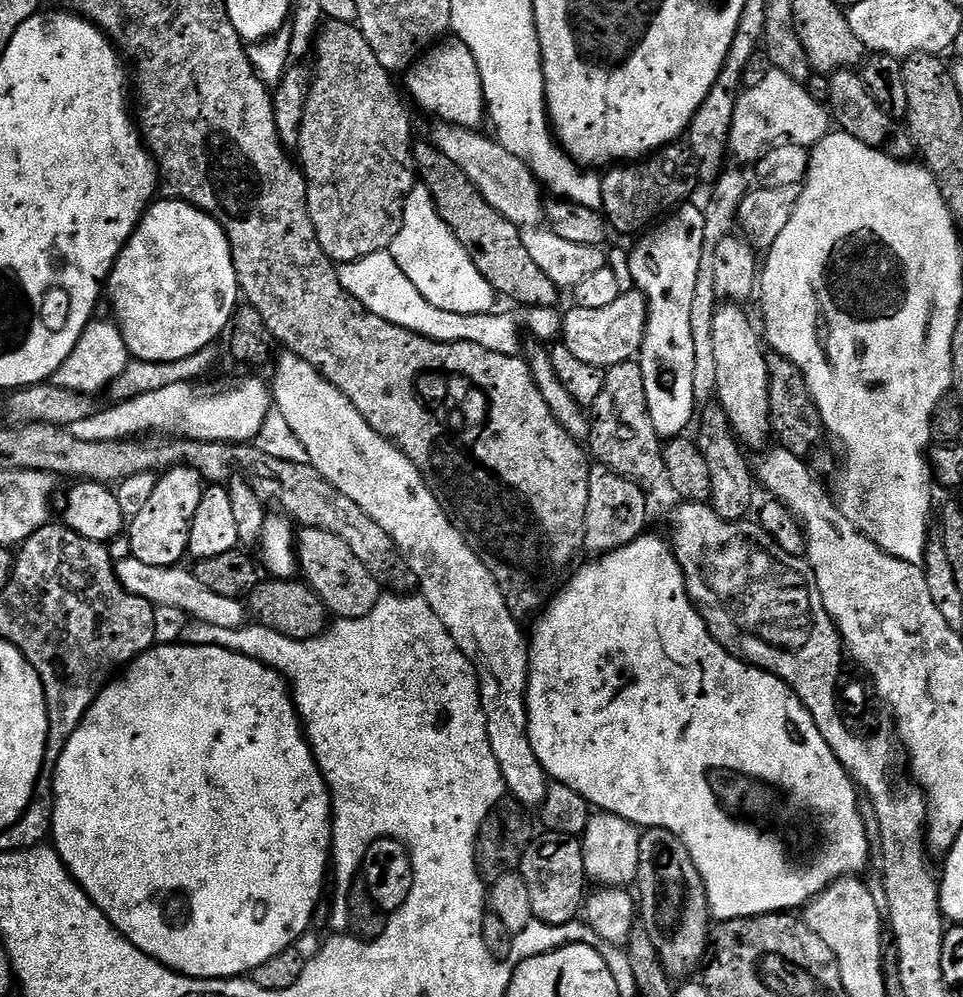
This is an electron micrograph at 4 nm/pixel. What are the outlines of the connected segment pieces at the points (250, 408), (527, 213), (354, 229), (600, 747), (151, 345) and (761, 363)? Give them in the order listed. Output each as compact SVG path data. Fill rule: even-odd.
M244 380L241 382L237 388L228 388L225 392L199 392L196 389L197 385L195 383L190 384L179 384L178 386L165 386L162 390L154 390L154 394L142 394L138 398L130 398L129 400L121 400L119 402L113 403L111 406L113 408L108 409L106 412L104 410L98 410L95 415L90 418L84 418L82 422L74 422L70 425L70 429L74 437L80 438L83 442L106 442L107 440L125 440L129 438L140 438L144 435L143 432L169 432L172 438L183 438L186 440L197 440L197 441L208 441L210 443L222 443L222 444L234 444L234 445L247 445L249 442L255 440L259 431L262 430L262 424L267 418L267 414L274 408L274 401L272 398L272 393L270 391L269 385L264 384L260 380Z
M443 122L435 126L437 128L433 130L430 142L436 151L446 154L446 158L450 158L450 162L454 162L454 166L458 166L462 174L466 174L466 178L470 178L482 198L486 198L486 202L490 202L490 206L494 206L498 214L505 216L521 230L537 227L544 220L545 201L540 200L542 185L530 166L522 162L522 158L514 158L514 154L510 154L506 146L502 146L491 135L483 136L483 131L459 128L456 124Z
M328 22L319 29L314 40L314 60L316 56L316 68L312 72L312 87L308 89L308 101L302 118L302 130L300 131L300 142L298 145L298 164L308 181L308 213L314 222L314 230L318 242L333 262L337 265L349 264L355 260L366 258L370 254L387 252L391 249L394 238L398 238L398 230L402 230L404 211L406 210L406 198L410 190L418 183L418 169L414 155L414 139L412 140L412 120L392 85L393 77L374 58L374 50L370 50L370 42L360 32L356 24L338 24Z
M645 534L639 536L633 544L628 544L625 548L618 549L617 552L605 552L599 558L592 558L589 564L584 564L580 569L578 568L567 577L566 583L552 597L548 607L539 613L538 619L535 621L535 623L537 622L536 629L530 632L530 647L528 649L528 733L530 734L530 746L534 746L534 754L549 777L555 783L570 786L570 790L578 790L578 794L582 794L582 798L586 798L593 809L613 812L615 816L626 818L631 824L644 830L650 828L670 830L670 834L674 834L680 839L682 846L686 846L694 866L698 866L698 874L702 874L706 886L708 911L720 922L747 920L754 916L784 914L789 910L803 909L818 894L822 894L822 890L829 888L835 880L842 876L860 874L860 871L868 864L868 832L864 829L863 818L860 817L860 804L856 801L858 789L852 777L840 765L838 758L834 758L834 754L830 750L830 746L826 746L826 738L822 738L814 718L806 710L804 703L792 693L791 688L774 674L764 672L761 668L755 668L753 664L745 664L743 660L739 660L738 657L727 652L721 644L716 643L716 639L709 634L703 618L700 617L700 612L688 596L687 590L684 589L684 572L681 571L680 564L676 561L676 553L671 543L665 537L663 540L660 536Z
M160 198L145 212L136 233L120 251L106 281L106 296L112 299L115 319L131 359L178 362L178 358L190 358L198 350L215 345L215 340L225 335L242 293L236 281L230 242L222 226L185 200Z
M728 302L717 307L713 316L713 342L717 388L715 399L726 410L733 433L745 449L763 449L770 440L772 423L768 421L770 410L768 394L768 357L762 347L762 336L752 329L743 307Z

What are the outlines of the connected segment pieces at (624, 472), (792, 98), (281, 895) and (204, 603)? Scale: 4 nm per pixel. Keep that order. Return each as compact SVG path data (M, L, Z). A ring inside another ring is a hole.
M627 360L607 369L602 394L598 394L598 402L594 402L590 409L590 431L586 444L591 455L595 459L597 456L600 459L597 461L614 474L634 482L639 488L651 490L659 480L661 483L665 479L664 449L656 428L659 428L658 422L650 418L639 363Z
M773 70L766 74L766 79L759 86L744 88L736 99L728 146L733 161L741 160L742 163L751 165L765 151L766 146L787 142L811 149L829 131L829 109L812 98L801 81Z
M183 642L162 644L153 646L148 651L143 652L141 656L137 656L131 664L127 665L123 675L105 684L104 689L96 695L96 701L88 707L88 713L84 715L82 722L74 730L74 734L66 742L66 746L56 763L50 840L56 849L56 853L60 855L64 865L68 867L69 874L80 883L81 890L99 906L102 914L106 914L108 921L135 948L142 950L149 958L163 964L165 968L171 968L172 971L178 972L182 976L191 976L193 980L240 978L245 974L250 974L258 966L262 966L262 962L270 962L270 958L274 958L274 954L289 951L295 945L292 943L311 926L312 915L316 912L316 903L320 900L320 891L324 888L324 871L327 868L329 871L330 868L332 795L328 792L328 783L324 780L320 767L316 765L312 748L308 745L304 729L300 723L300 713L296 711L289 685L275 668L268 668L260 661L242 655L241 652L231 652L218 646L194 646Z
M129 555L125 560L115 561L116 577L130 594L138 598L146 598L156 608L174 607L184 611L188 618L198 622L206 622L210 626L222 626L226 630L243 628L246 624L246 604L244 600L222 598L222 594L214 594L214 590L206 590L202 582L198 582L195 571L184 569L184 566L163 568L162 566L146 566L146 562L138 562L138 558Z

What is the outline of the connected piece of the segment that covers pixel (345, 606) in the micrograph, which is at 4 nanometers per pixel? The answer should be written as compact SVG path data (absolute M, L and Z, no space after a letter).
M301 527L296 537L296 558L303 583L316 593L333 617L357 620L368 616L380 601L380 581L370 570L366 570L366 566L362 566L362 562L358 562L354 550L350 550L342 538L323 532L321 528Z

